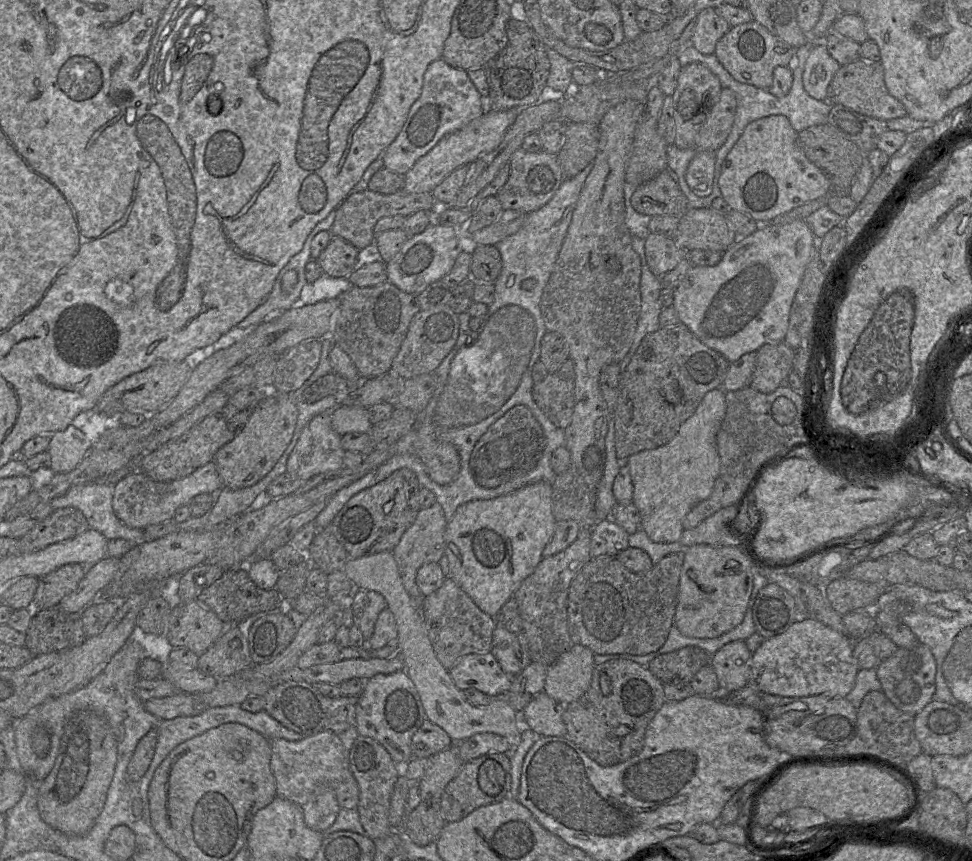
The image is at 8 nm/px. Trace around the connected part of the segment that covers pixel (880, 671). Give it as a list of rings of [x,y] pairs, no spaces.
[[[919,643],[913,648],[898,648],[892,656],[879,661],[876,674],[882,692],[900,711],[916,715],[934,699],[936,661],[931,649],[925,644]]]

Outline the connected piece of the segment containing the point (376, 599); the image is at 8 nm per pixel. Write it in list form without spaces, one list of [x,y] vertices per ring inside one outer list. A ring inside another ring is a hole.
[[[355,589],[352,594],[353,623],[363,634],[365,643],[374,633],[379,614],[387,608],[385,598],[378,592]]]

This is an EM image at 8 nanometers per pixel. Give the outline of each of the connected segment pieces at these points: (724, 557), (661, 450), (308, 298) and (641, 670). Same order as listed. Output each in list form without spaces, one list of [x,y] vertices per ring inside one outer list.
[[[698,544],[684,548],[673,624],[684,636],[696,639],[713,639],[729,632],[744,619],[754,573],[755,567],[739,547]]]
[[[721,387],[707,392],[693,415],[668,443],[635,453],[622,462],[631,476],[632,503],[640,513],[640,530],[654,542],[679,542],[684,531],[683,519],[713,490],[720,471],[716,435],[726,413],[725,393]]]
[[[323,274],[316,281],[307,283],[302,288],[294,307],[303,307],[329,299],[336,299],[353,286],[347,277],[331,277]]]
[[[625,659],[598,664],[588,690],[564,707],[566,737],[601,766],[624,762],[641,751],[646,729],[665,702],[664,684],[647,667]]]

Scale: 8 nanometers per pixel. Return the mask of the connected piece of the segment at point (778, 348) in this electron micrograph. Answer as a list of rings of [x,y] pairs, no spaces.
[[[784,341],[761,346],[756,351],[750,386],[765,394],[775,391],[793,370],[794,356],[795,350]]]

